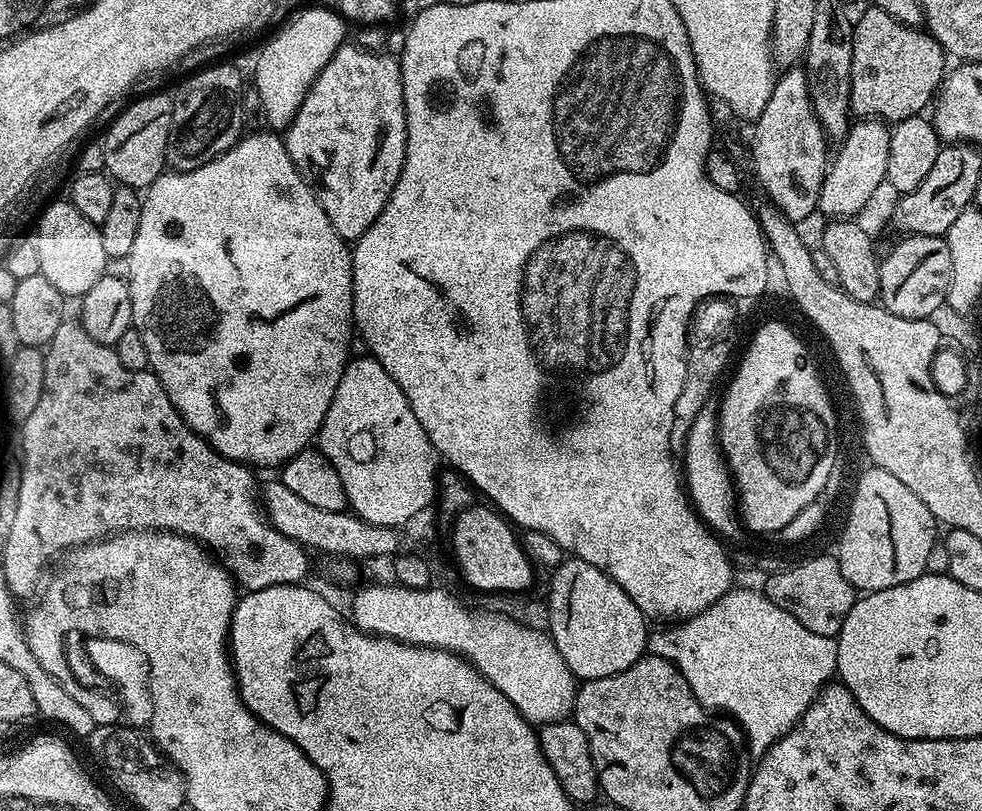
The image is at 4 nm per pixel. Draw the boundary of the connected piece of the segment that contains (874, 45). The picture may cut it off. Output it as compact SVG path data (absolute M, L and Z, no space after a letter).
M865 8L860 17L855 17L852 30L851 115L875 118L889 125L921 115L925 111L923 108L933 103L934 93L944 82L944 47L927 30L906 26L898 22L898 18L890 18L890 14L881 8Z

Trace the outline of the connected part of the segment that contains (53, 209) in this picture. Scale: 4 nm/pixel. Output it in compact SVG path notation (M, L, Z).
M53 199L40 212L38 216L38 243L40 243L40 252L42 254L42 272L46 278L50 278L50 282L54 282L54 286L58 286L58 290L65 298L82 298L86 294L86 290L90 290L90 286L94 286L94 282L98 282L98 278L102 278L109 271L110 257L106 254L106 246L102 246L102 234L100 226L94 222L90 222L90 218L86 218L86 214L82 214L82 210L78 210L67 199Z

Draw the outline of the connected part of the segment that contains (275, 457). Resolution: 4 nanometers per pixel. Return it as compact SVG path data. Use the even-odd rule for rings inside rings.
M272 130L267 131L268 132L256 132L253 136L251 136L251 134L245 135L229 152L222 154L218 158L214 158L208 162L206 166L195 168L189 172L168 170L161 174L143 193L142 222L138 222L138 238L134 238L134 250L126 257L126 265L128 264L126 279L130 286L132 305L134 306L132 323L138 330L138 334L142 334L142 340L146 342L148 368L156 375L158 382L162 382L162 390L166 390L170 402L174 402L174 406L178 410L178 414L181 418L184 419L184 421L186 421L186 423L189 424L210 447L214 450L218 450L218 454L222 454L226 458L236 460L240 464L255 466L257 469L272 468L275 464L276 467L284 465L287 460L294 458L301 450L309 447L309 445L319 437L320 427L326 418L326 410L330 410L330 402L334 398L334 390L338 390L338 382L342 378L344 368L350 359L348 347L352 344L352 336L354 340L354 321L352 318L352 307L354 306L354 274L352 273L352 249L349 241L340 237L338 230L334 230L334 226L330 226L330 218L326 218L326 210L322 210L320 199L316 196L315 187L310 183L309 177L305 176L290 158L290 154L284 145L284 136Z

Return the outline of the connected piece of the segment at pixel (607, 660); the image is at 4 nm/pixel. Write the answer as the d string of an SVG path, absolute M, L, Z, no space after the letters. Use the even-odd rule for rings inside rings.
M575 558L565 559L551 576L552 589L546 595L550 635L577 681L610 678L610 674L634 666L645 655L650 644L649 621L618 582L598 570L598 566Z

